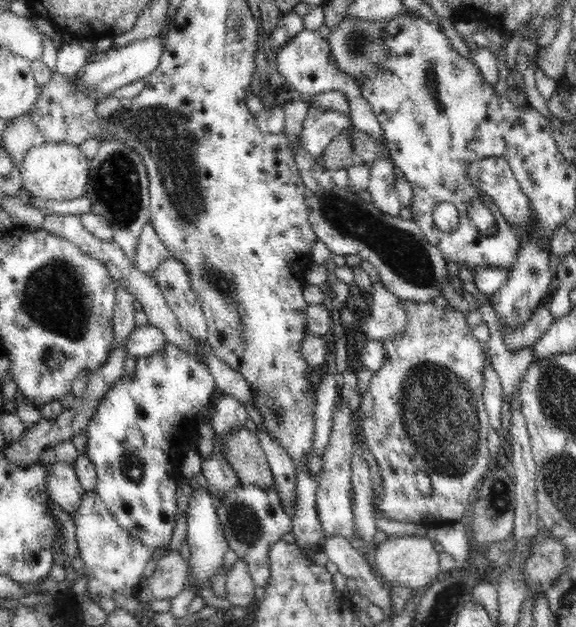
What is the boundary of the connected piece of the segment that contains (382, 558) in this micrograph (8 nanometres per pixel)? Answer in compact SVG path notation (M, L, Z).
M388 536L375 548L373 554L377 569L389 583L397 583L409 589L416 590L434 583L441 573L439 553L427 536Z

